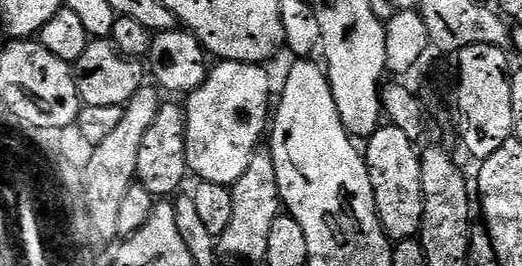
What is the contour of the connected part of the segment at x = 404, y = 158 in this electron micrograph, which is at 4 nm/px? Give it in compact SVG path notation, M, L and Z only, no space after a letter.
M380 126L364 144L364 155L368 174L374 181L374 201L378 215L382 217L382 229L388 233L391 241L411 239L422 231L422 207L424 206L424 194L422 193L422 158L415 141L410 140L404 130L393 126Z

